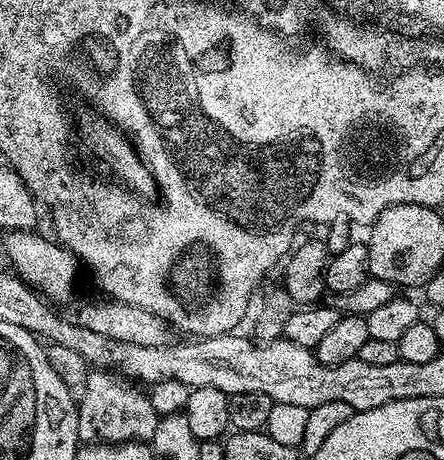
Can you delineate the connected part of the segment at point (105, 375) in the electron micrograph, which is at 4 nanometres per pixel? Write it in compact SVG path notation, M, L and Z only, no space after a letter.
M113 370L90 371L77 406L77 438L85 444L98 442L149 442L159 419L150 397L136 383Z

